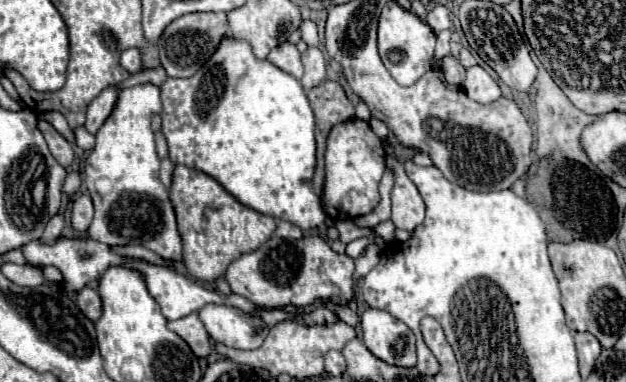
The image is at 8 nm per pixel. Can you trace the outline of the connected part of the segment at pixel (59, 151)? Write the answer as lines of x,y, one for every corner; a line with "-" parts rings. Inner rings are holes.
41,119
39,125
41,125
41,129
43,129
43,137
45,137
47,145
49,145
51,155
57,159
59,165
69,167
71,161
73,161
73,149
71,149
71,143
69,143
65,137
61,137
61,135
59,135
47,121

